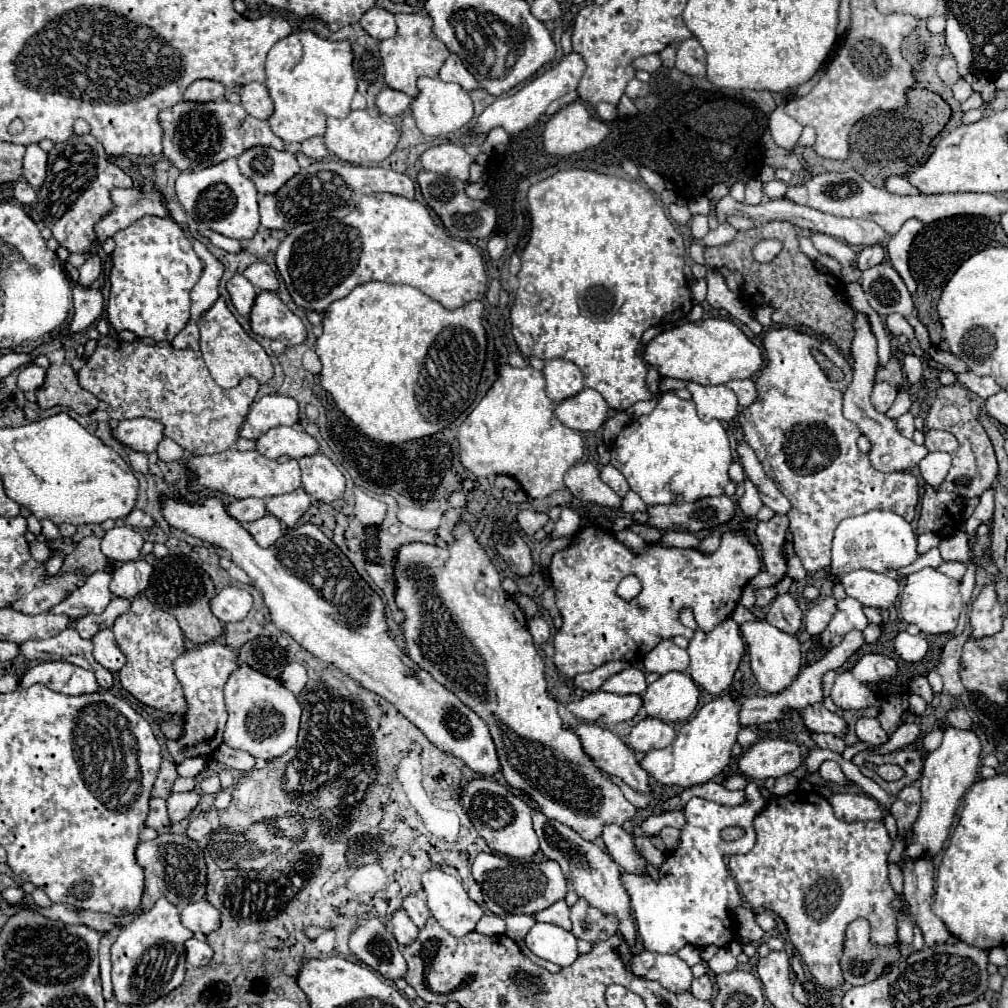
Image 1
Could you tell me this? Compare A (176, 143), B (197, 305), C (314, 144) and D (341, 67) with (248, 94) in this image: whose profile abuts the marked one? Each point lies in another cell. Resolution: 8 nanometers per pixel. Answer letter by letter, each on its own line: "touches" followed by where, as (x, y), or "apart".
A: touches (250, 113)
B: apart
C: apart
D: touches (270, 99)

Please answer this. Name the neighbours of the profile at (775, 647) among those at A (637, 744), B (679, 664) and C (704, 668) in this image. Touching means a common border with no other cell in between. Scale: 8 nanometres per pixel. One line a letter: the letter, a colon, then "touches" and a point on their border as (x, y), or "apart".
A: apart
B: apart
C: touches (743, 638)

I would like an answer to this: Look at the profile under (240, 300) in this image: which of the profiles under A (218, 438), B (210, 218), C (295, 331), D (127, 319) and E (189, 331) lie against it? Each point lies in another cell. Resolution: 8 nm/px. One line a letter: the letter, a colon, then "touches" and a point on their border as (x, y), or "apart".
A: apart
B: apart
C: touches (253, 303)
D: apart
E: apart

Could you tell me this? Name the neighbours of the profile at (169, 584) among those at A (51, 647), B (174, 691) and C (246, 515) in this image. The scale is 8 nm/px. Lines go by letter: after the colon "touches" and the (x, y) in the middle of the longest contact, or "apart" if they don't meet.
A: apart
B: touches (166, 613)
C: apart

